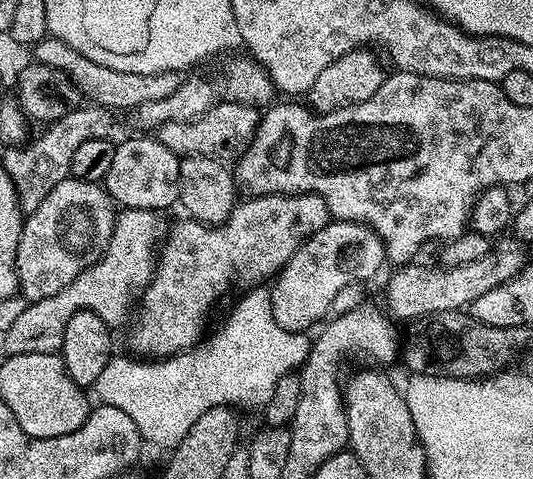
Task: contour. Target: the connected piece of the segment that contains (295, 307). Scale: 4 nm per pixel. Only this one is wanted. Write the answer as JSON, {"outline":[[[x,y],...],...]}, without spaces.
{"outline":[[[334,219],[302,242],[294,256],[278,272],[273,280],[274,287],[269,288],[272,317],[276,317],[284,329],[309,332],[309,327],[317,319],[327,318],[326,310],[337,301],[338,294],[345,287],[372,278],[386,262],[384,245],[372,228],[362,223]]]}

